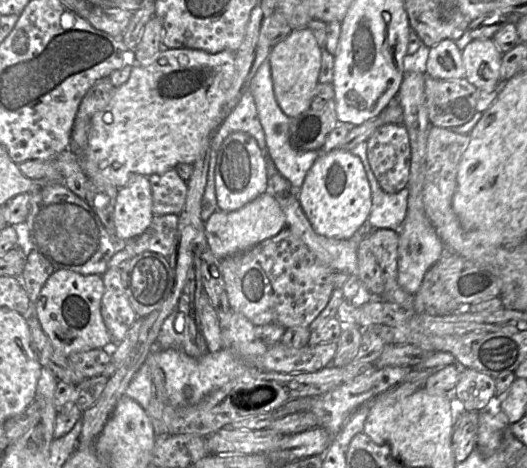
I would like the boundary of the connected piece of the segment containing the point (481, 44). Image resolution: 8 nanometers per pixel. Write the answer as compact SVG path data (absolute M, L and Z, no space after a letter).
M473 39L462 50L465 79L479 91L498 89L503 83L500 77L502 55L492 39Z

